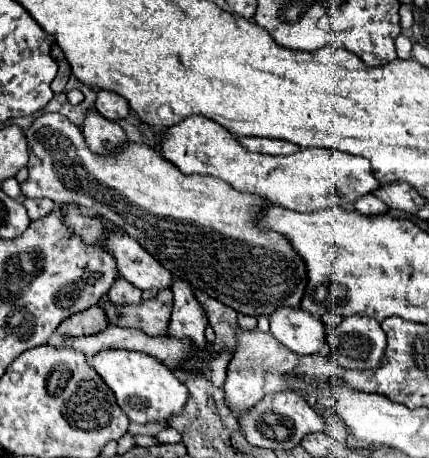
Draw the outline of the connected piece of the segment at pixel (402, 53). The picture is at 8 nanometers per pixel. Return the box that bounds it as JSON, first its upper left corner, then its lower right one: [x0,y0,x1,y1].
[396,34,412,58]

